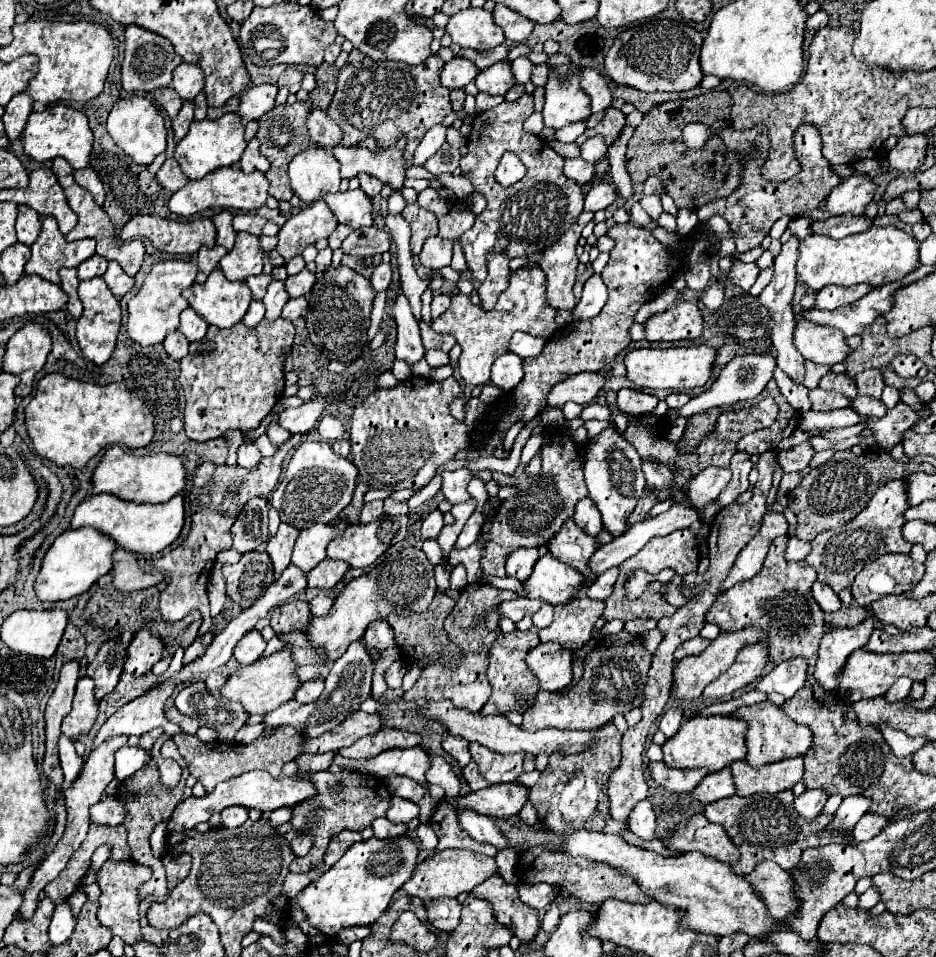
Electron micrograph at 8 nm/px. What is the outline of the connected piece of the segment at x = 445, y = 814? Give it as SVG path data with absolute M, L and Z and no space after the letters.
M442 803L436 813L430 819L430 827L434 829L436 837L438 837L438 847L436 851L444 851L448 847L458 847L458 849L472 849L478 853L484 853L488 857L494 857L498 851L496 847L486 847L482 843L476 843L460 825L456 819L456 813L452 811L452 807L448 807L446 803Z

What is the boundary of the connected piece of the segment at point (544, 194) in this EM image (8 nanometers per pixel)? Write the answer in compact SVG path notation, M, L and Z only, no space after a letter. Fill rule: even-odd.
M524 93L518 101L504 101L502 105L476 115L466 145L468 155L460 159L462 175L468 177L474 189L486 197L486 209L476 217L474 227L462 235L466 263L478 281L486 275L484 259L488 253L506 253L512 259L540 253L544 247L556 243L556 239L582 213L584 193L578 183L572 183L572 179L564 175L564 159L550 149L548 143L542 143L542 139L526 133L522 127L532 113L532 95ZM506 151L516 153L528 169L526 177L512 187L502 187L494 179L494 169Z

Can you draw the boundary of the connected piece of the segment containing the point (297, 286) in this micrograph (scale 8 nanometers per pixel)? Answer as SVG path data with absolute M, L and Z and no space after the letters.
M302 269L298 275L292 275L286 279L286 289L290 297L302 297L312 291L314 283L316 283L316 275L308 269Z

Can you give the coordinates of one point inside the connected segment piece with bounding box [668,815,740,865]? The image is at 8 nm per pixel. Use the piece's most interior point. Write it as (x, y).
(698, 834)

